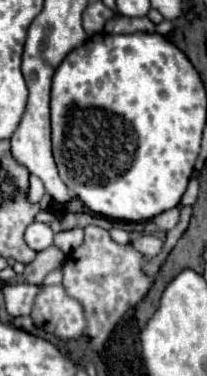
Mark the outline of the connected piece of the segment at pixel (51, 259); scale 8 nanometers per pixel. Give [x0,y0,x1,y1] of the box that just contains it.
[24,245,66,285]

